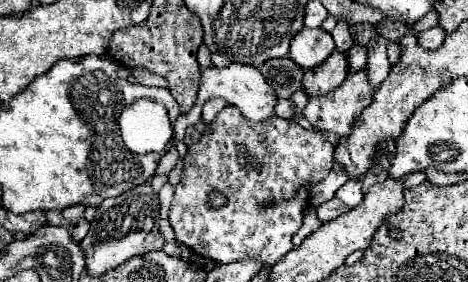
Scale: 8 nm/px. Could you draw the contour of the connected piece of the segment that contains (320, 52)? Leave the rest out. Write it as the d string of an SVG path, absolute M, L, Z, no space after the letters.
M303 27L303 31L299 31L299 35L295 35L295 39L291 41L289 57L307 71L313 69L315 65L321 65L333 51L335 45L327 31L323 31L321 27L319 29Z

